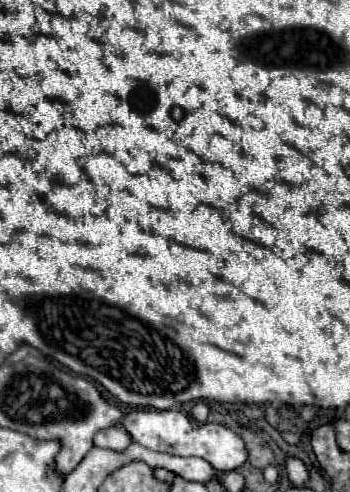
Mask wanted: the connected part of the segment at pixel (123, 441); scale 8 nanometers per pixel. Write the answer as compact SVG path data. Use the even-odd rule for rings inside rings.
M110 426L94 436L94 444L114 452L124 452L132 444L132 436L122 426Z

